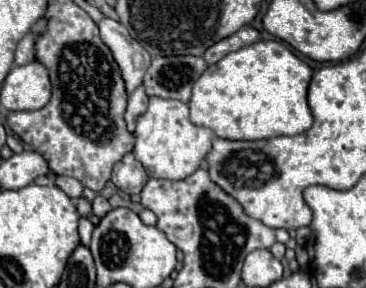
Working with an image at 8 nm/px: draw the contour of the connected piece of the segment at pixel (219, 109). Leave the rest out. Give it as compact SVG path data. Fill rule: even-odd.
M260 40L230 52L196 80L192 88L190 120L214 130L218 138L262 140L274 136L296 136L314 124L306 94L312 68L292 54L282 42Z

